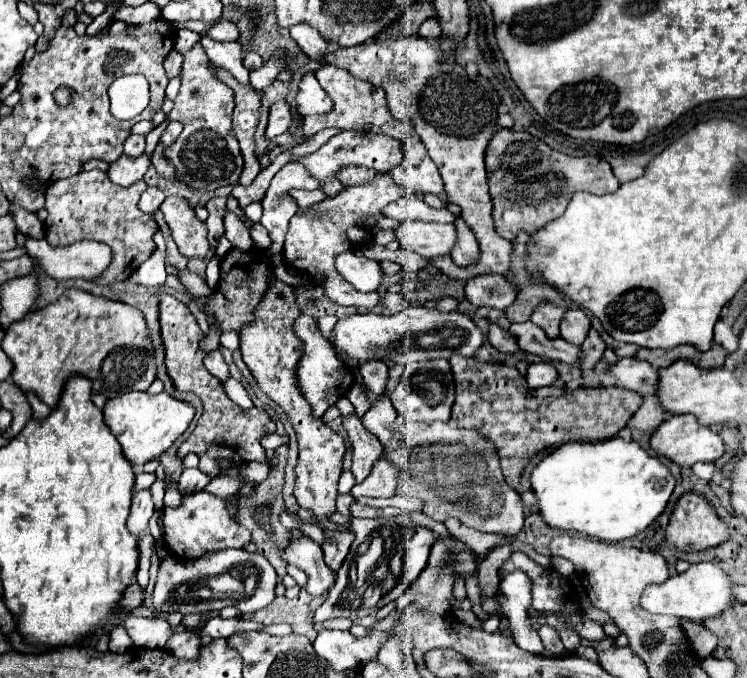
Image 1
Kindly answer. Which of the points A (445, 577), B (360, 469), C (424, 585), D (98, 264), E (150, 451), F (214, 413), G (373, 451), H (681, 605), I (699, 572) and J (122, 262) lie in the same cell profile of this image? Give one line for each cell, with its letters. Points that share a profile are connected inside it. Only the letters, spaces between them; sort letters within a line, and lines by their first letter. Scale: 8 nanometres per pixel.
A C
B G
D
E
F
H I
J

